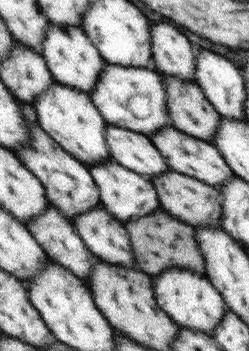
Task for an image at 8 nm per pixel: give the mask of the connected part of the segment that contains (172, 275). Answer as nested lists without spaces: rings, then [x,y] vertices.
[[[169,268],[157,275],[154,296],[160,310],[163,310],[179,326],[213,334],[214,328],[227,312],[221,293],[204,276],[193,274],[183,268]]]

